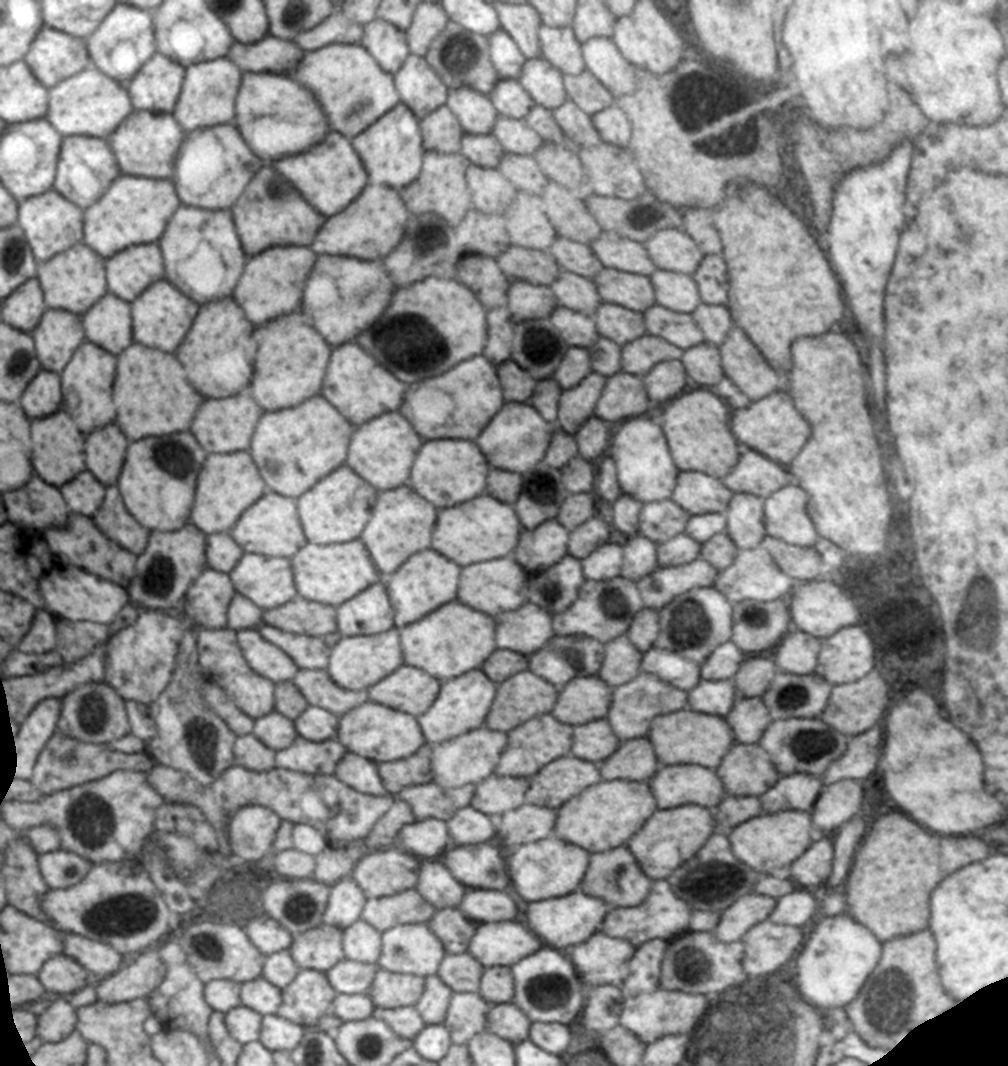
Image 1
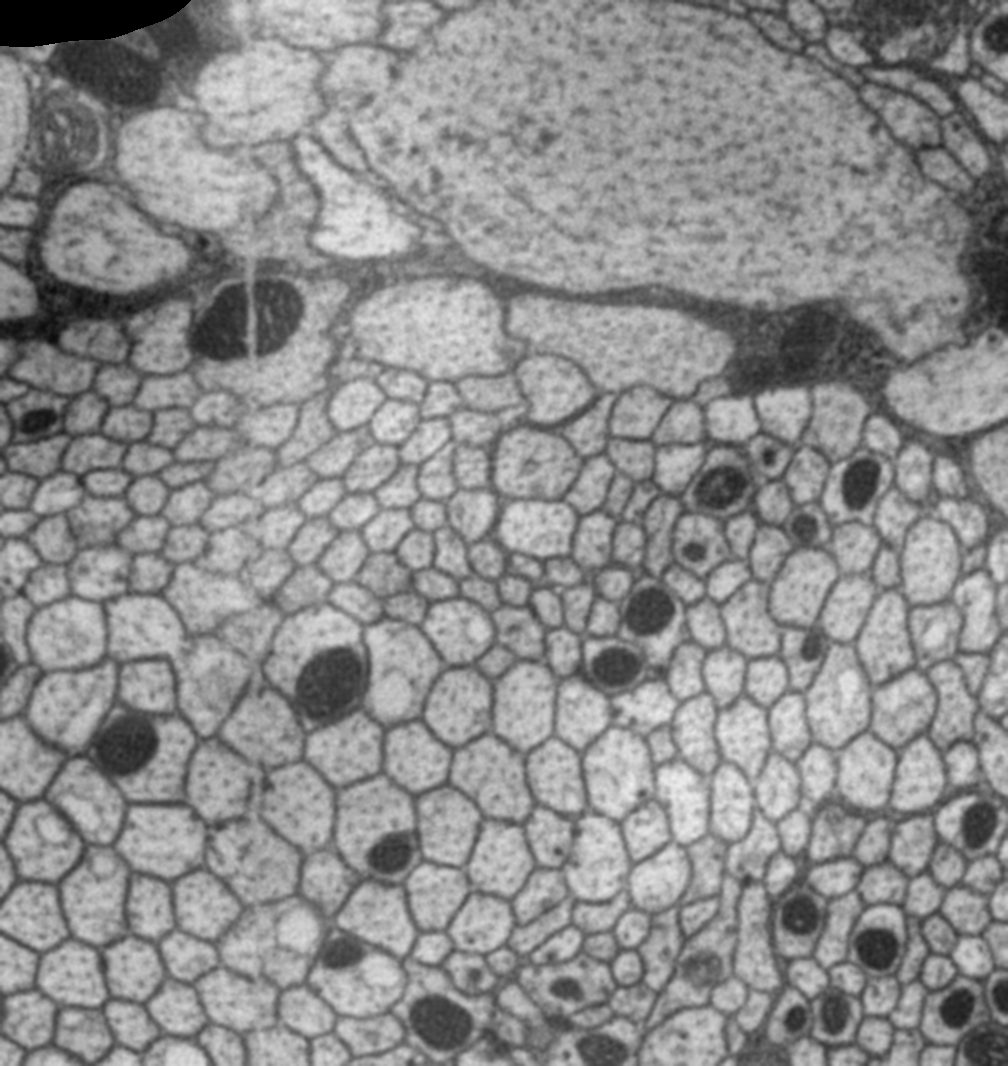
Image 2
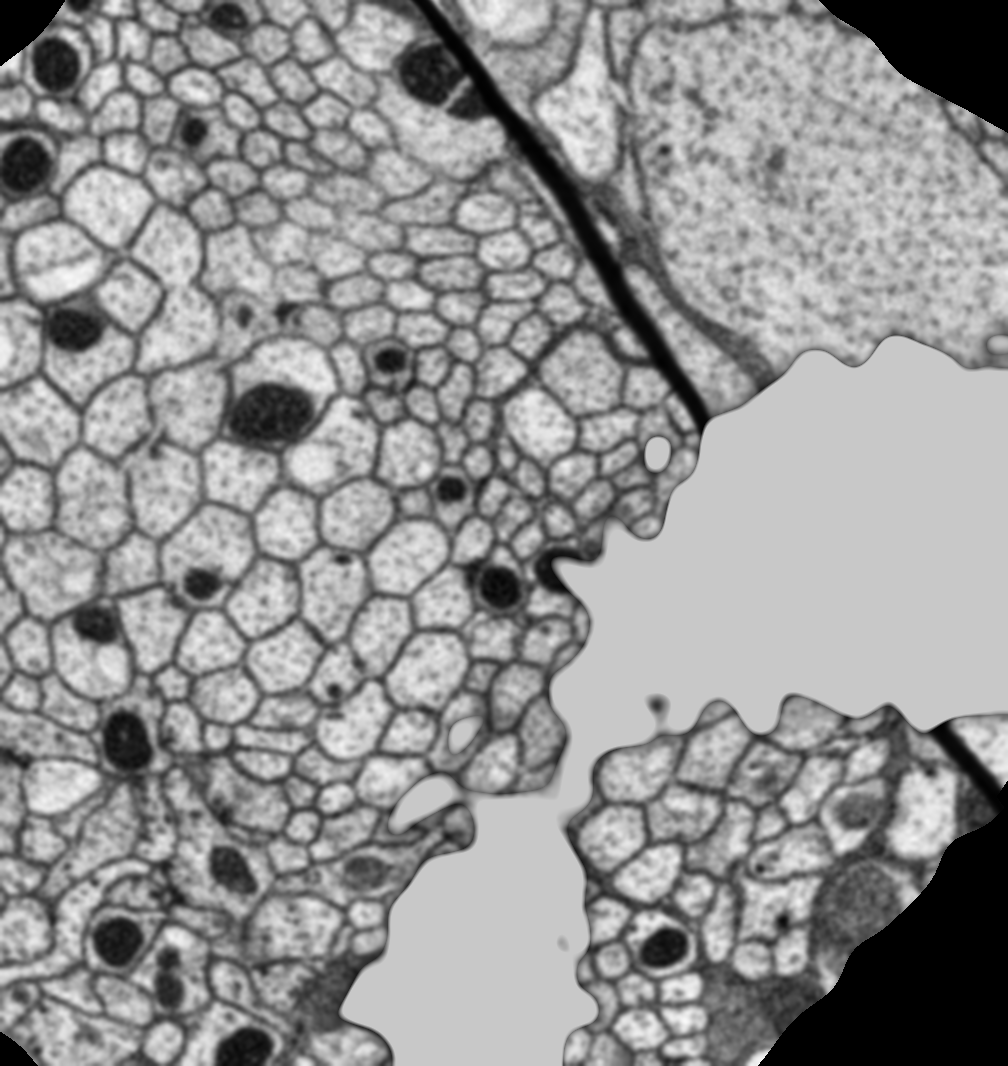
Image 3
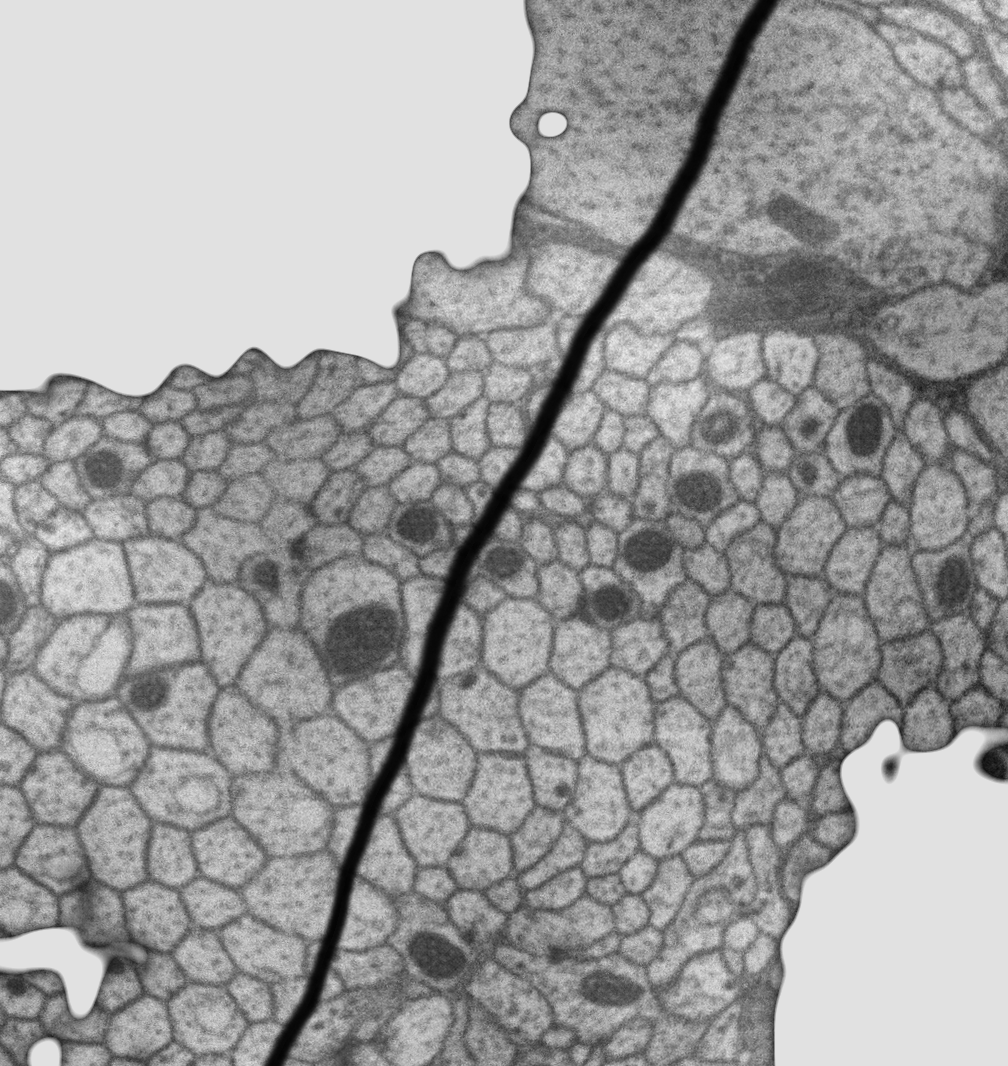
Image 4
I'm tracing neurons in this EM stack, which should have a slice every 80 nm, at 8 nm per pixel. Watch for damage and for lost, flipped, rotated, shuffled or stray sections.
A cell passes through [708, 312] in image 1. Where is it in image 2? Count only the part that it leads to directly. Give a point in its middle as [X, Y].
[443, 400]

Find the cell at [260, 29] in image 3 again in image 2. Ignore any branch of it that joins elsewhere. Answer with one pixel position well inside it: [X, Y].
[82, 416]

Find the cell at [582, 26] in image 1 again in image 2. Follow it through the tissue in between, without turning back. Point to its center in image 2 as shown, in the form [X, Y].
[117, 385]

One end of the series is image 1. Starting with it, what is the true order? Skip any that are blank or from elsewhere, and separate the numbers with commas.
1, 4, 3, 2

